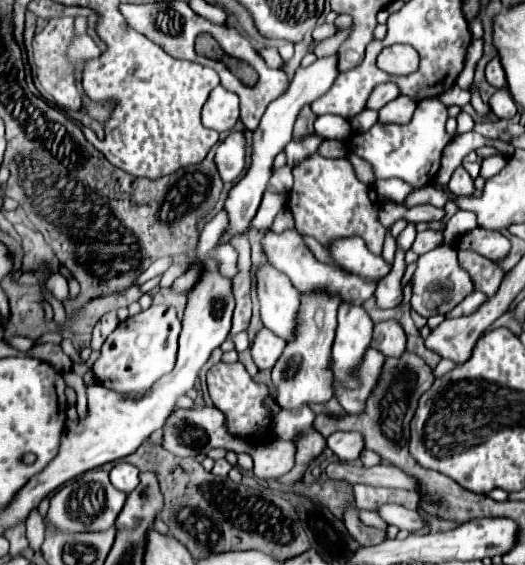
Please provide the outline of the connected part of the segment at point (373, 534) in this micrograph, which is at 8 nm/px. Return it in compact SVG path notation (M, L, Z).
M351 505L345 513L345 527L349 531L349 535L353 535L353 539L359 543L359 545L377 545L377 543L383 543L387 541L387 533L381 531L381 529L375 529L375 527L367 527L359 521L357 517L357 507Z

